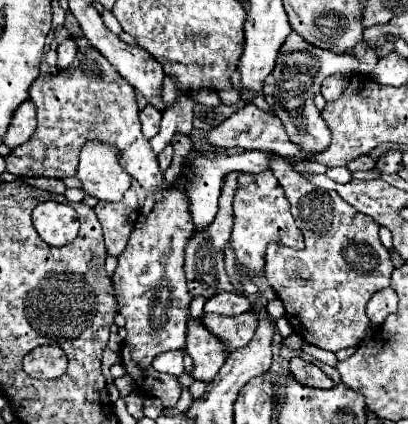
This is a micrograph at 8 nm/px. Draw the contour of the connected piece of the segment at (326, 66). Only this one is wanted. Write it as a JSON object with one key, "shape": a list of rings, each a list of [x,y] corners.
{"shape":[[[291,33],[279,51],[277,65],[273,71],[273,77],[277,79],[273,109],[275,109],[275,115],[281,119],[291,143],[295,143],[301,151],[305,151],[303,161],[311,161],[311,155],[325,151],[331,143],[331,131],[321,119],[319,109],[313,103],[313,97],[315,93],[319,93],[321,81],[327,75],[335,75],[335,73],[345,73],[345,75],[359,73],[359,61],[351,53],[335,55],[331,51],[315,49],[313,45],[305,43],[297,33]]]}

